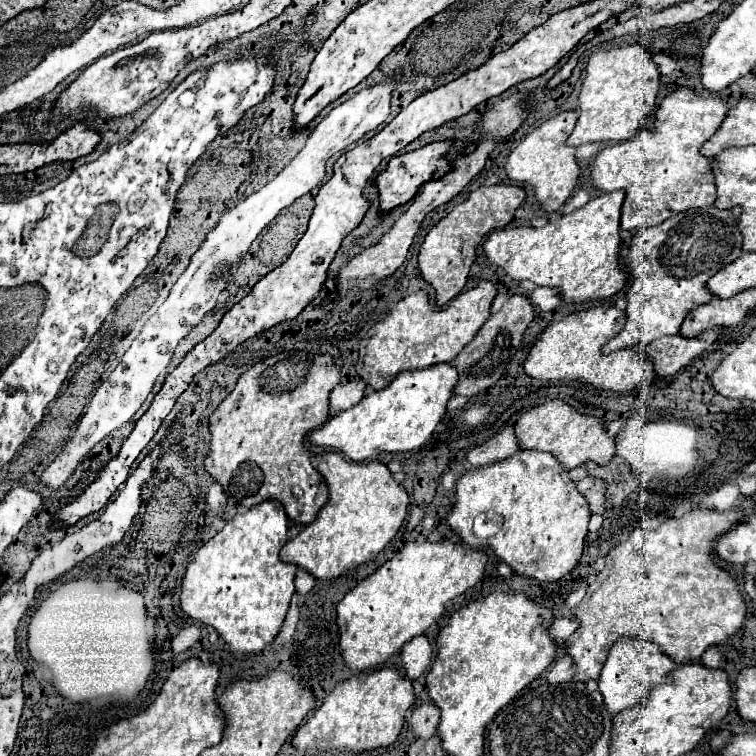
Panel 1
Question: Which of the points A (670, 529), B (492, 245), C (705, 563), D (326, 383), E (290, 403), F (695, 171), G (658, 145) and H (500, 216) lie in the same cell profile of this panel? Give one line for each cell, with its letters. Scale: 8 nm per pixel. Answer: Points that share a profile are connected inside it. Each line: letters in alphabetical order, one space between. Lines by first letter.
A C
B
D E
F G
H

